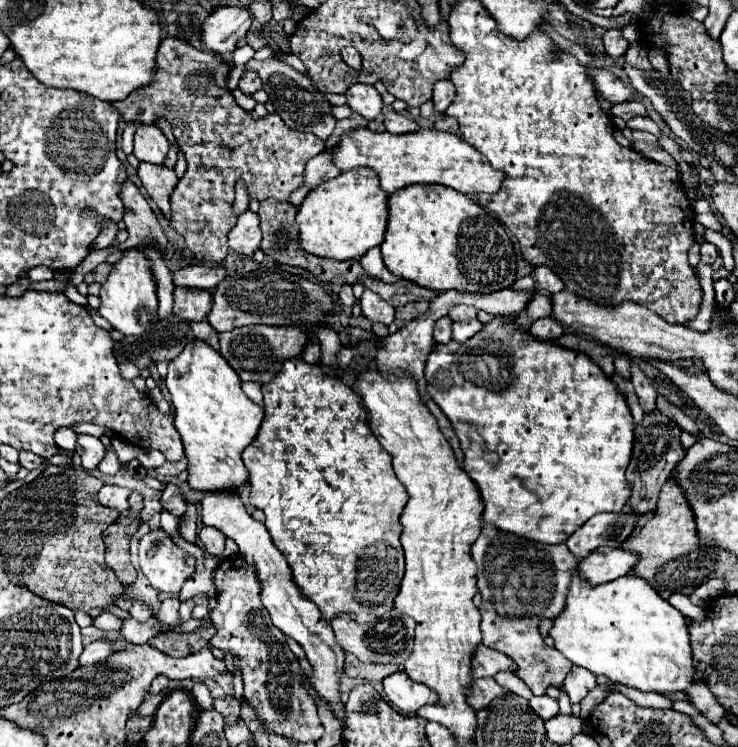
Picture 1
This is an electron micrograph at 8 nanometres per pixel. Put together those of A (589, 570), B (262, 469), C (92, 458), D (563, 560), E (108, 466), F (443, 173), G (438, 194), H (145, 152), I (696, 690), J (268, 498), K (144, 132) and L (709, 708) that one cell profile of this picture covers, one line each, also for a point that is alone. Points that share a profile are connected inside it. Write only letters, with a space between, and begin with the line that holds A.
A
B J
C
D
E
F
G
H K
I L

